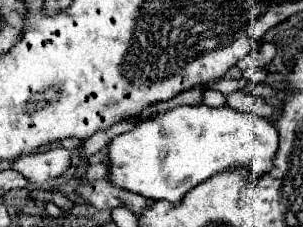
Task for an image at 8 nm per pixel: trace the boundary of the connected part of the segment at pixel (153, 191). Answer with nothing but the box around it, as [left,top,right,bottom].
[110,106,278,204]

